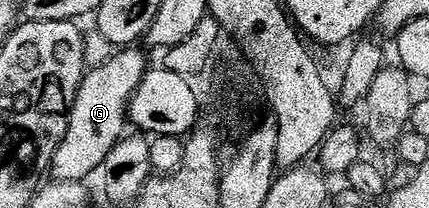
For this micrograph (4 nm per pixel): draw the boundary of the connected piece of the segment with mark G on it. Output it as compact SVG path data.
M128 47L113 52L104 64L85 72L84 81L78 87L78 95L68 112L68 130L52 160L50 173L57 182L83 182L91 173L93 176L106 155L110 155L120 138L125 136L124 121L126 125L129 120L128 104L150 68L150 62L138 50Z

